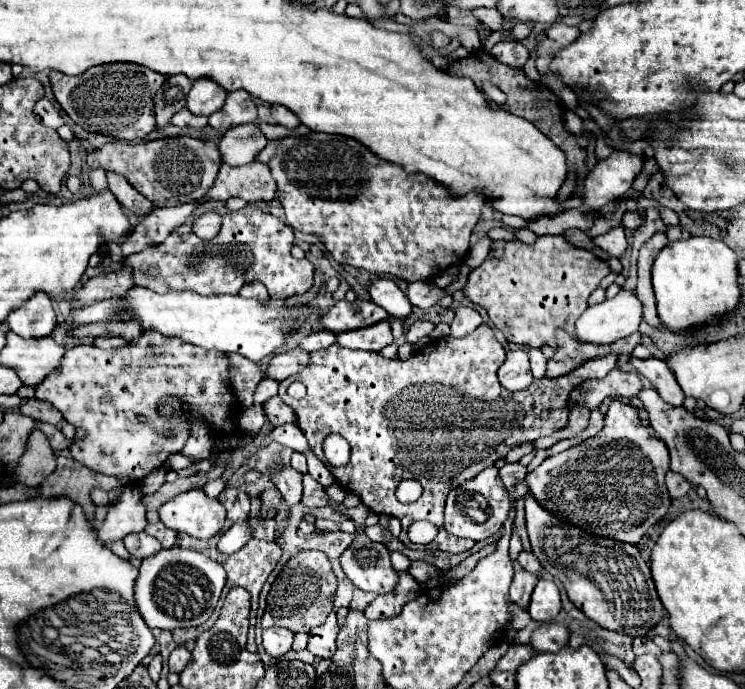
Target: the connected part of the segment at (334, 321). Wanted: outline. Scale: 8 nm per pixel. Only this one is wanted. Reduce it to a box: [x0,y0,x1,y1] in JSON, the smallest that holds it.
[319,299,389,333]

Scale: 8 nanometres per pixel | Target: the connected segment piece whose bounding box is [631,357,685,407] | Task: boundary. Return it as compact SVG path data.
M631 357L631 363L641 375L645 375L653 383L653 387L665 399L665 403L669 403L673 407L683 405L685 395L683 395L679 383L675 381L675 375L669 371L665 361L661 361L661 359L645 359L645 361L641 361L641 359Z

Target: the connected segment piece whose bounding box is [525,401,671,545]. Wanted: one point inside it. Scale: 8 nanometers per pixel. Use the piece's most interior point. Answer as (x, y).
(613, 485)

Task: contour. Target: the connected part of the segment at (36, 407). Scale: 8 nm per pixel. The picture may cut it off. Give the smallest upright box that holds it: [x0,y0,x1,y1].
[21,399,63,425]

